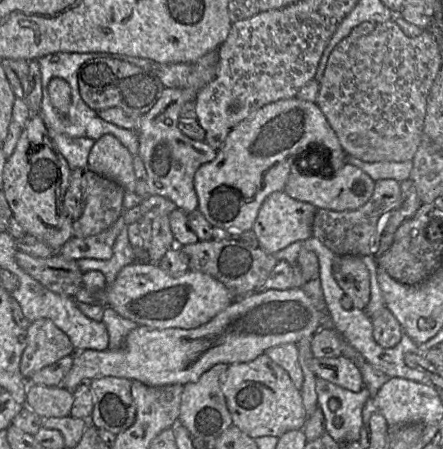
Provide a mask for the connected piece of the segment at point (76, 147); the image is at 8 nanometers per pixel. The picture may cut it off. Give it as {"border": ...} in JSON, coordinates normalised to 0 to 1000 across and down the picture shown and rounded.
{"border":[[[111,290],[111,298],[131,336],[151,359],[160,376],[192,379],[201,339],[214,312],[190,305],[156,305],[138,296]]]}

